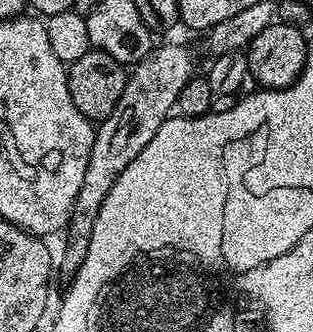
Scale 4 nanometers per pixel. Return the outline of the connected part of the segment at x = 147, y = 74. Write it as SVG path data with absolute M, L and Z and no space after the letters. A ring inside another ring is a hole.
M158 44L140 63L128 70L123 95L119 95L119 103L115 103L115 111L107 115L96 126L91 147L91 159L87 159L87 171L83 175L83 183L79 187L79 195L73 204L73 213L64 230L65 250L59 253L59 269L66 275L72 275L83 267L83 259L87 259L87 247L91 243L91 231L95 227L95 219L99 215L99 207L103 207L103 199L111 195L111 187L115 187L115 179L127 171L131 159L155 139L155 131L163 122L169 120L177 109L179 91L192 77L193 53L185 45Z

